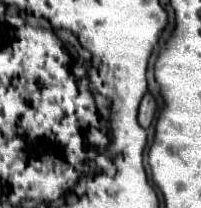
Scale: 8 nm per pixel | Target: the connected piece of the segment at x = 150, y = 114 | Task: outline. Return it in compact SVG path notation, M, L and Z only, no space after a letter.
M146 95L138 107L138 123L148 129L152 119L154 119L154 113L156 113L156 101L152 95Z

